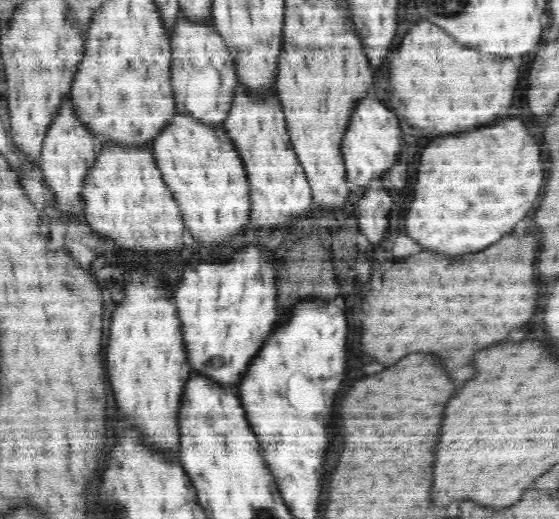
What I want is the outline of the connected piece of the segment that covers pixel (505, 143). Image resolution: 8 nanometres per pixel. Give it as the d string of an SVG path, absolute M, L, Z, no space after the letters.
M507 119L505 123L477 129L465 135L441 137L429 143L417 167L417 181L413 187L413 201L405 217L405 233L415 239L421 249L441 249L441 253L473 253L497 243L509 233L537 203L543 191L543 161L541 147L529 135L525 123Z

